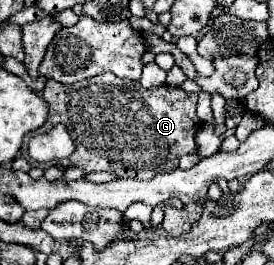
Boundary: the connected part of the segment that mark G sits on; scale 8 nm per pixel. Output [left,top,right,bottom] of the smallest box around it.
[43,72,201,180]

